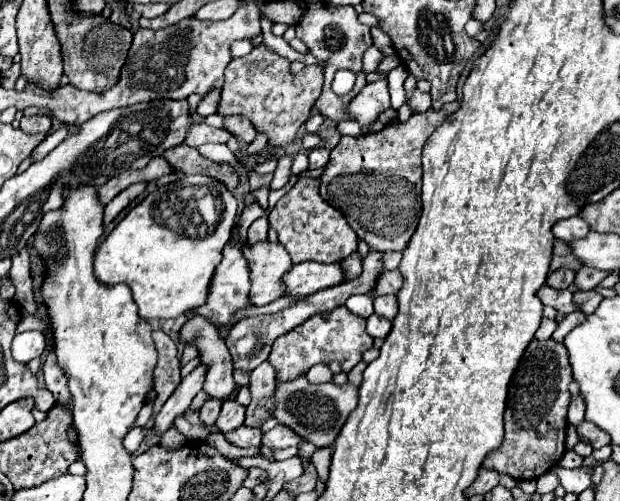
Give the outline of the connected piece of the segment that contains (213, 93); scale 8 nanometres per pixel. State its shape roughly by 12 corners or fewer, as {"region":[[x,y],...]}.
{"region":[[221,89],[206,94],[198,106],[198,114],[208,116],[217,112]]}

